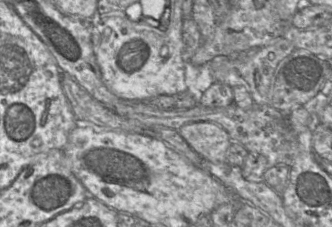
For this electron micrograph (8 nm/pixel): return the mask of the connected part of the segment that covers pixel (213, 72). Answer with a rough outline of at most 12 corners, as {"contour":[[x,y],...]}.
{"contour":[[230,56],[185,62],[186,91],[199,104],[215,82],[246,85]]}

